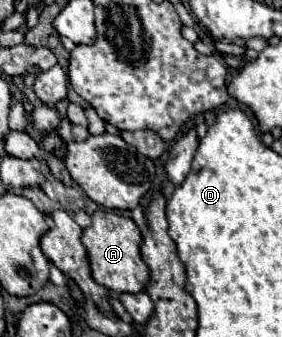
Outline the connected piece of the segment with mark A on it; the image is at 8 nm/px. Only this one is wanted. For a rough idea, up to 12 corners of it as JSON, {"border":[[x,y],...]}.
{"border":[[96,210],[82,232],[92,278],[144,292],[150,270],[130,218]]}

